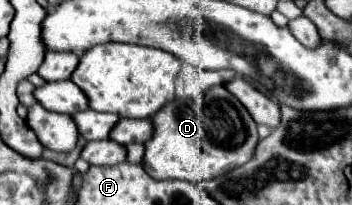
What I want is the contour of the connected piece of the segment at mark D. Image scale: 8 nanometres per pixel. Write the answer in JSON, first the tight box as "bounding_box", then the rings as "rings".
{"bounding_box":[142,87,258,183],"rings":[[[226,87],[208,89],[202,107],[194,99],[174,99],[152,117],[152,123],[154,139],[144,143],[146,153],[142,167],[154,179],[186,179],[202,183],[246,163],[258,145],[254,119],[246,107],[226,91]]]}

